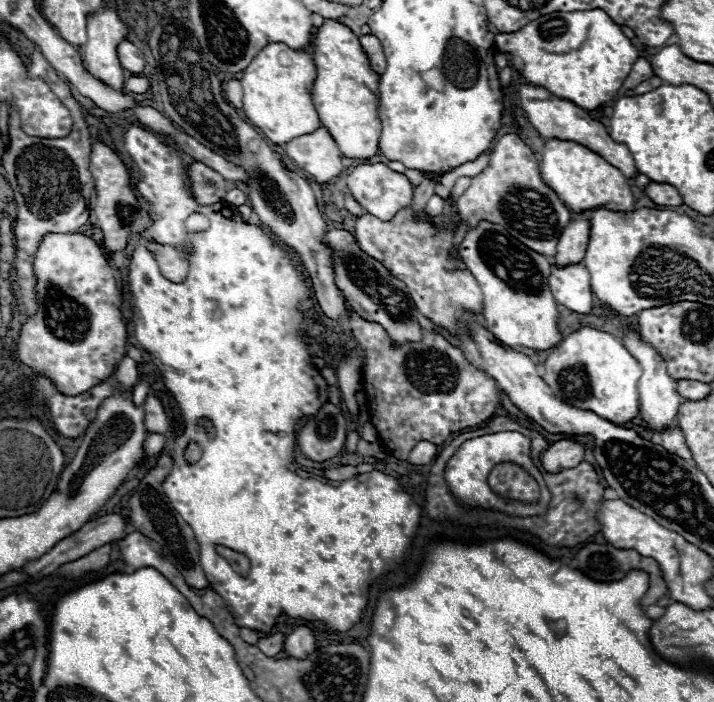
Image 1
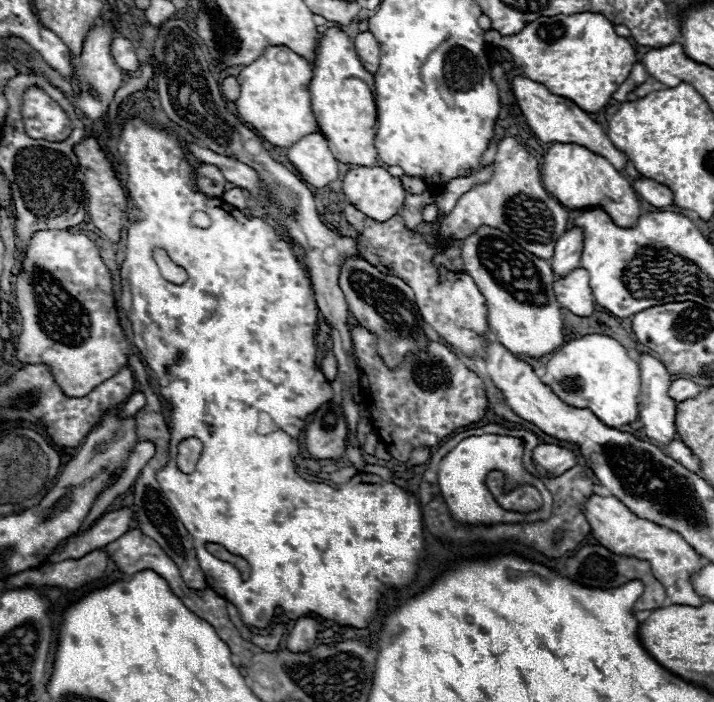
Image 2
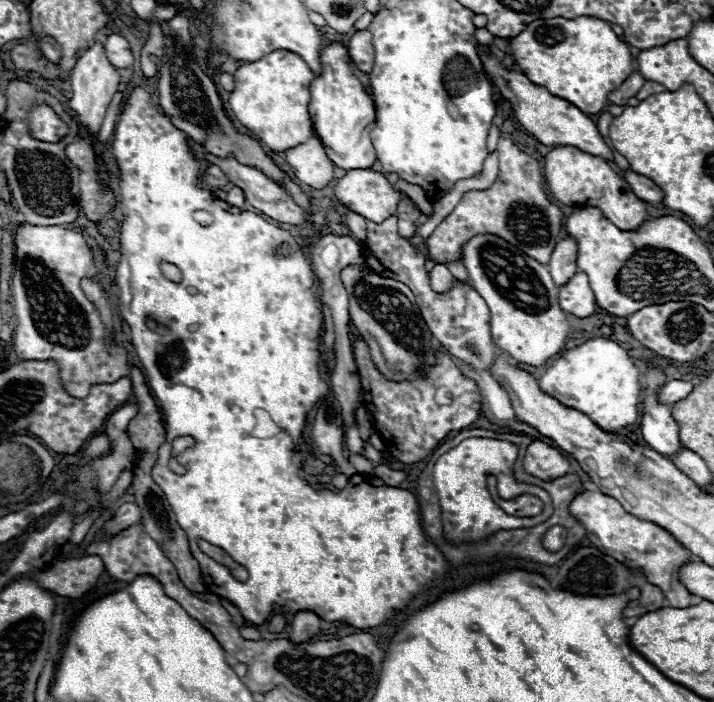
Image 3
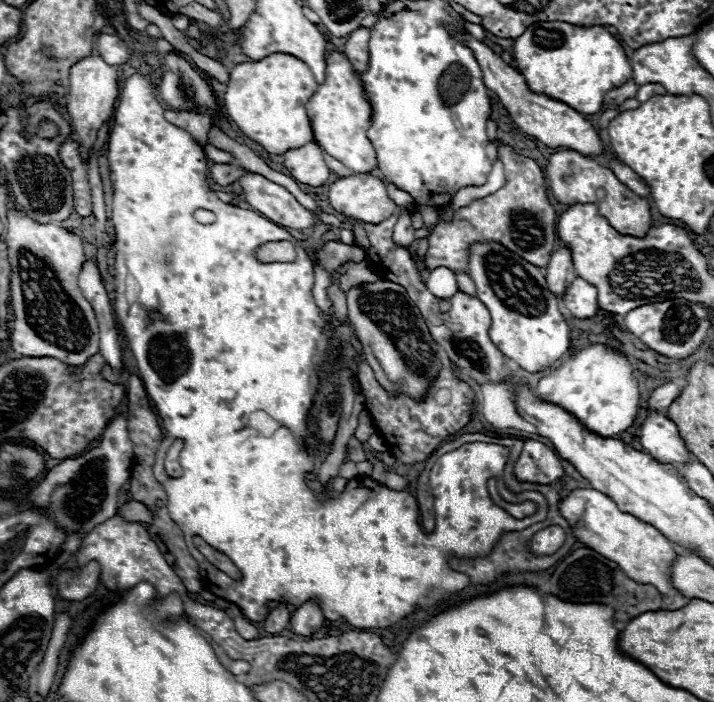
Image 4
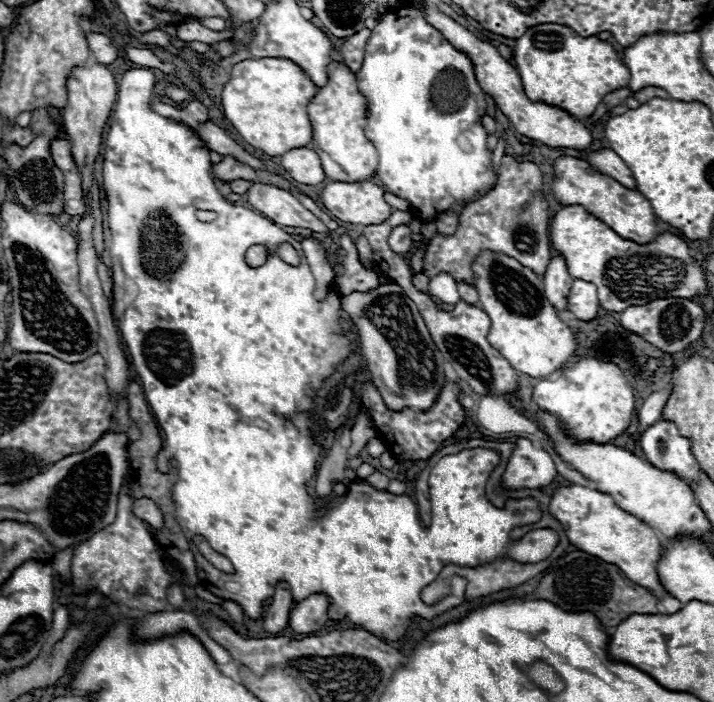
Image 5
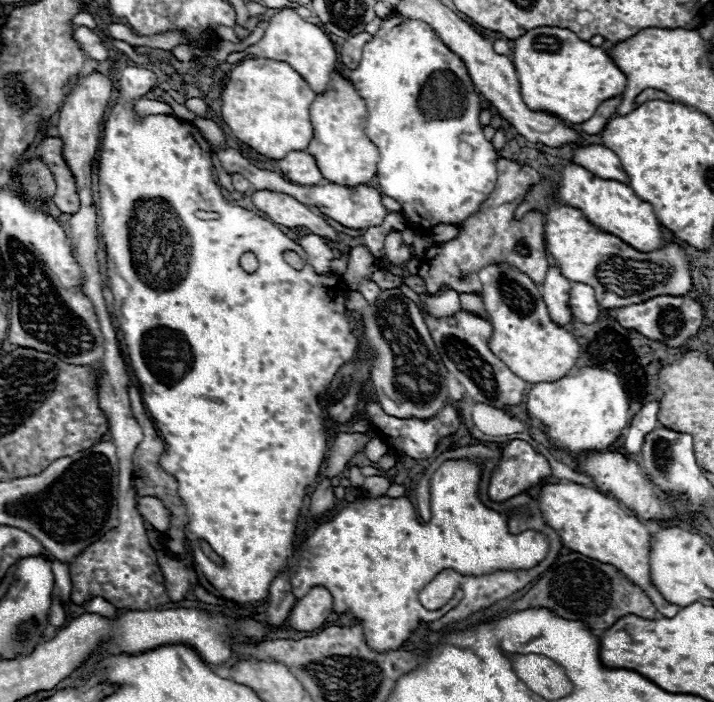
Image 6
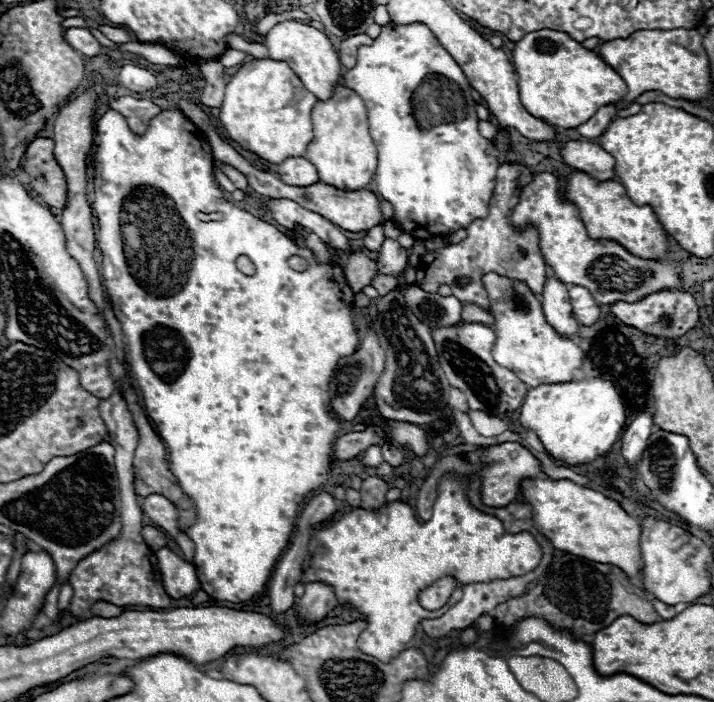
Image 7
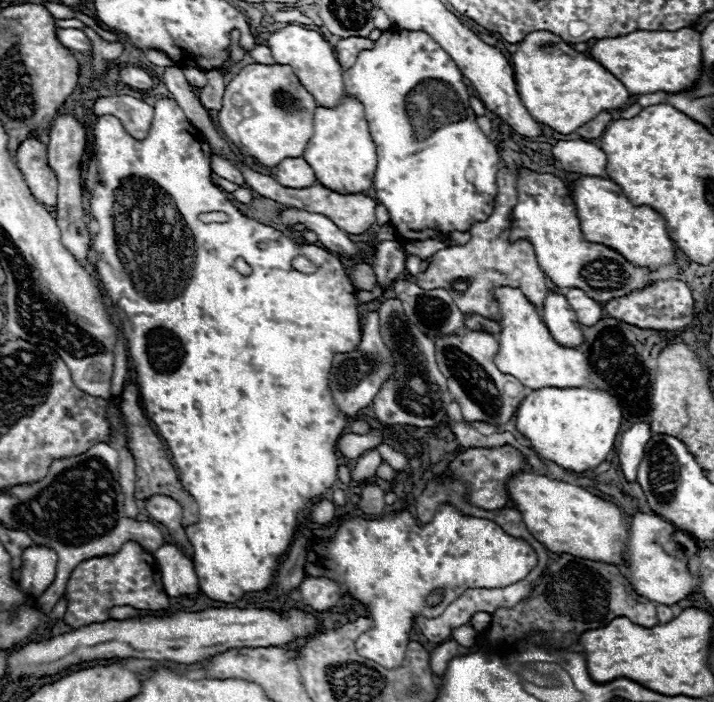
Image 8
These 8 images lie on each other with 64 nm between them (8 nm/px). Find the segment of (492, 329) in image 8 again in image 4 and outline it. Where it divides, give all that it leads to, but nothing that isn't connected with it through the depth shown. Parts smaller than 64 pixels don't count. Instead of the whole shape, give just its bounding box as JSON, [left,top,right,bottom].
[456,274,476,296]

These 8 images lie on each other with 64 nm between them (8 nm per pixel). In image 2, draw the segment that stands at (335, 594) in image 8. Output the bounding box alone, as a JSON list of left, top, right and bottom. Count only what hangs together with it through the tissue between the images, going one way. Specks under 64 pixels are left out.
[286,616,318,652]

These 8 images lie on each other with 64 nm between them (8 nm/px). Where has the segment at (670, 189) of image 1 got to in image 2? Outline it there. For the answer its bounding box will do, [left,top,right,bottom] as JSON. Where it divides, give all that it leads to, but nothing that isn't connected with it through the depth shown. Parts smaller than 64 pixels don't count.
[632,176,672,208]

